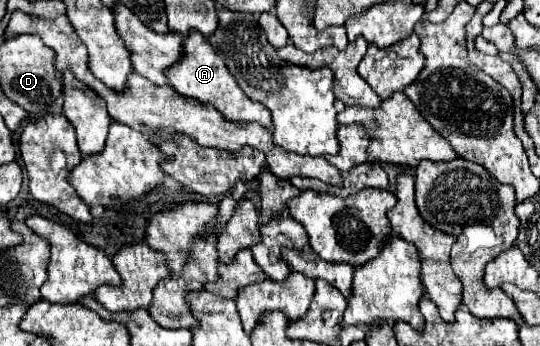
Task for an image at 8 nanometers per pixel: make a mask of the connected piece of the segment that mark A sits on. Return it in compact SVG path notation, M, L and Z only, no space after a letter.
M195 33L195 41L183 41L183 57L171 69L167 69L167 81L173 85L173 89L179 95L193 97L201 103L211 103L229 121L243 121L243 123L257 121L257 123L265 125L267 129L271 129L269 109L265 105L251 101L241 91L241 87L237 85L233 75L227 71L223 59L215 53L215 49L209 45L209 41L205 37L199 37L199 33Z

